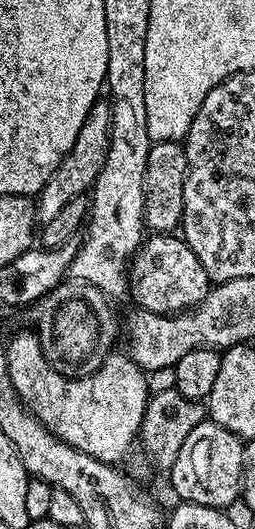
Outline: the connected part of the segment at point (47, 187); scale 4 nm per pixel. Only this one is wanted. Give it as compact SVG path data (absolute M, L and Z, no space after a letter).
M98 100L90 108L86 120L82 120L82 128L78 128L78 140L74 140L74 148L66 152L66 156L56 166L56 170L46 180L38 197L35 199L36 216L41 223L56 215L74 196L87 195L96 185L96 178L102 172L102 164L106 164L106 152L110 148L110 120L112 113L107 101Z

